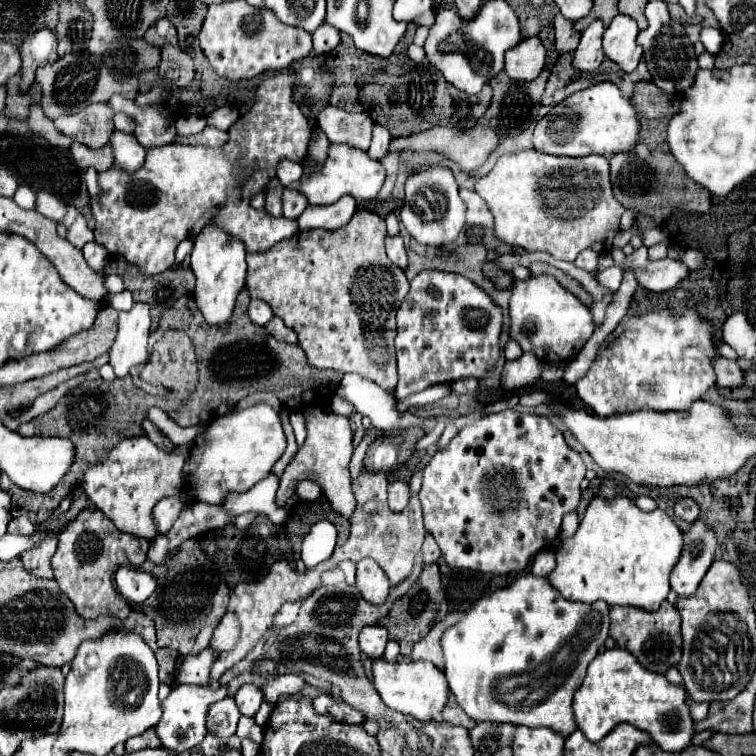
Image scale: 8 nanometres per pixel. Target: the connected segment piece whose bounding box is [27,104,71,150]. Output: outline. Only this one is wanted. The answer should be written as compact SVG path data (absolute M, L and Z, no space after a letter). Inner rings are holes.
M33 104L31 106L31 114L27 118L27 126L31 128L33 134L37 134L39 138L45 138L55 148L67 150L71 146L71 138L67 138L67 136L59 134L59 130L55 130L53 122L41 112L41 106L39 104Z

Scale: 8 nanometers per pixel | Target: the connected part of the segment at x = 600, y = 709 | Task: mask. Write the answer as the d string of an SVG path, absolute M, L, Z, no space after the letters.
M623 648L605 650L603 654L597 654L595 662L591 662L587 676L579 690L575 690L573 716L577 728L591 742L599 742L621 722L649 732L663 750L671 752L687 748L693 736L693 720L685 704L685 690L669 684L661 674L643 670L635 656Z

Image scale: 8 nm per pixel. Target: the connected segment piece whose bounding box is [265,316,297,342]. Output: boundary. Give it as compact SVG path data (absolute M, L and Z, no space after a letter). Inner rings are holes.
M275 316L269 324L265 324L265 328L267 328L267 332L269 332L273 338L277 338L277 340L283 340L283 342L297 342L295 330L287 328L285 322L283 322L281 318L277 318L277 316Z

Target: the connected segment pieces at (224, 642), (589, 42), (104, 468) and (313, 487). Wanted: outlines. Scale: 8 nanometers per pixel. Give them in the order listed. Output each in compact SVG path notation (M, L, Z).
M227 612L223 616L223 620L219 622L219 626L215 628L211 646L219 652L227 652L231 648L235 648L239 644L239 634L241 634L241 626L239 626L239 618L235 612Z
M595 20L593 24L589 24L583 34L581 34L581 42L573 54L573 66L581 72L593 72L595 68L601 66L601 62L605 60L603 48L601 48L601 38L603 38L603 22Z
M147 436L119 442L109 454L85 472L83 490L93 504L119 528L139 538L155 540L159 536L153 520L153 506L169 496L177 496L183 488L183 454L163 452Z
M304 479L298 482L295 490L297 495L302 501L312 502L317 500L321 494L321 488L317 483Z

